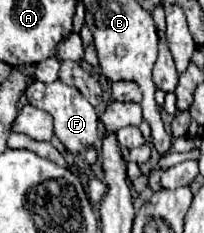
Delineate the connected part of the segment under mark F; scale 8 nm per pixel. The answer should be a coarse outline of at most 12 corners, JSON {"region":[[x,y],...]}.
{"region":[[35,81],[31,105],[51,113],[73,155],[101,139],[97,111],[79,89]]}

